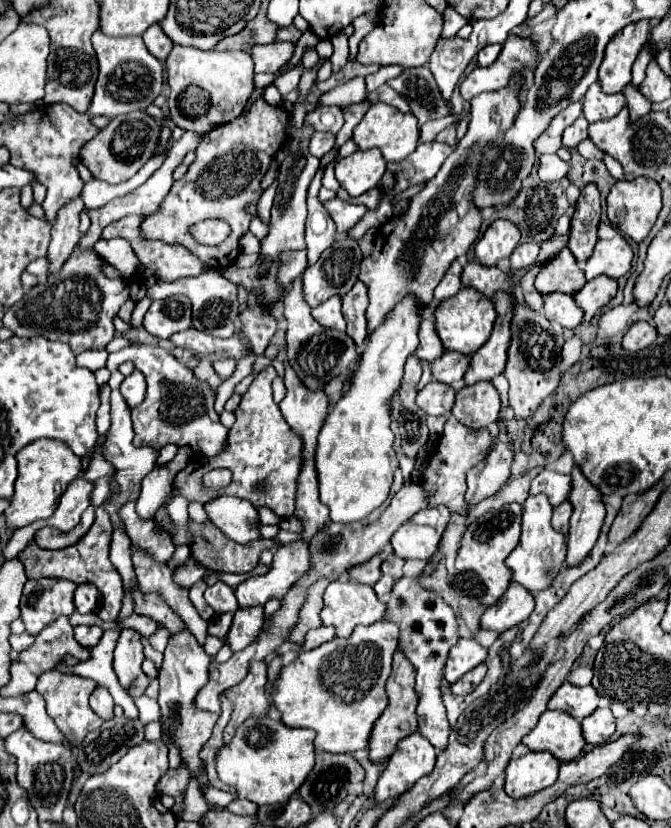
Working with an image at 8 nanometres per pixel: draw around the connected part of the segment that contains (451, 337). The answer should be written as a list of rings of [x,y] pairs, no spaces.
[[[462,287],[462,291],[458,291],[458,295],[444,299],[436,307],[434,317],[436,317],[436,333],[440,335],[444,349],[458,351],[462,355],[472,355],[488,341],[492,325],[496,321],[496,309],[488,297],[478,295],[478,291],[474,291],[474,289]]]

